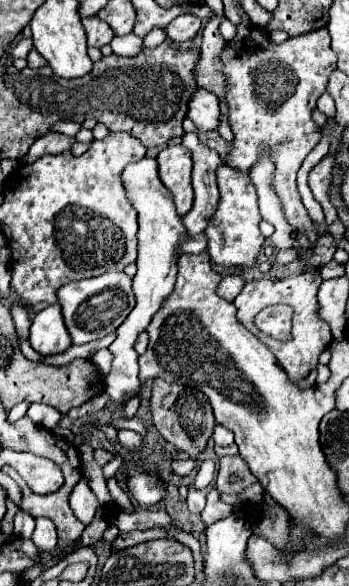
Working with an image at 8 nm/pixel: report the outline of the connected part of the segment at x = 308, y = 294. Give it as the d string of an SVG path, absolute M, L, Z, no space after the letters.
M319 271L315 273L297 273L297 275L289 275L285 279L261 279L259 281L251 281L245 283L245 287L241 289L241 293L235 297L235 307L237 307L237 319L239 323L251 331L253 335L257 335L257 327L253 325L255 315L273 305L273 303L285 303L291 305L295 309L295 317L293 317L293 339L287 343L265 343L271 353L277 357L277 361L281 363L281 367L285 369L285 373L289 375L289 379L293 383L297 383L301 389L309 389L315 385L315 377L317 377L317 365L319 365L319 355L329 347L331 343L331 331L327 327L327 323L319 317L319 303L317 303L317 289L319 283L323 283Z

